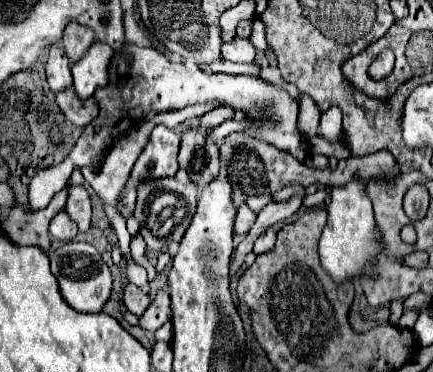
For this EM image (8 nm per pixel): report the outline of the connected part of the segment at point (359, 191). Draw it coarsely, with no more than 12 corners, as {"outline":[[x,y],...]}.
{"outline":[[360,180],[330,190],[320,260],[334,282],[380,252]]}

